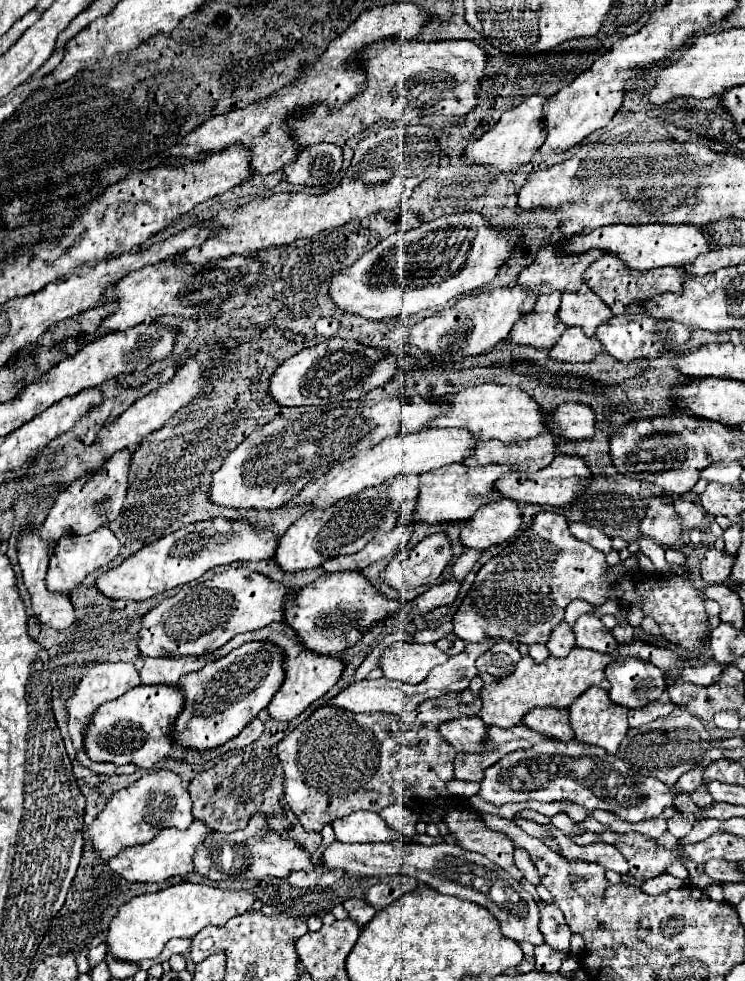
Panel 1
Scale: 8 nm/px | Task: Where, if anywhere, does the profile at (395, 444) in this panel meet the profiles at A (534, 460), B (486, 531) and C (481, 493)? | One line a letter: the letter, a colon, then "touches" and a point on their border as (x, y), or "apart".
A: touches (471, 454)
B: apart
C: touches (440, 466)

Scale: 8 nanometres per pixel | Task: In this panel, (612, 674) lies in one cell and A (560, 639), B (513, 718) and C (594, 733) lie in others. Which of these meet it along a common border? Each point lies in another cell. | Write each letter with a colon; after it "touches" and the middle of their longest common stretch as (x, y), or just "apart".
A: apart
B: touches (605, 674)
C: touches (616, 702)

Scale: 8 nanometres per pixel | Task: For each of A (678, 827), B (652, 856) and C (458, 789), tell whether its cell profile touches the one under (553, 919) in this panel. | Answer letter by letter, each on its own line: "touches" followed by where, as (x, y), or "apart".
A: apart
B: apart
C: apart

